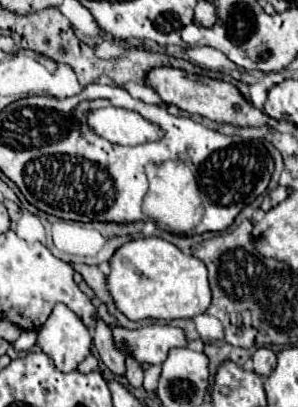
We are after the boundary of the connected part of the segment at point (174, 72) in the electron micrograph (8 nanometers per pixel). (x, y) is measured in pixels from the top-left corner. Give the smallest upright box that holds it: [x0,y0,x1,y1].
[145,68,275,126]

